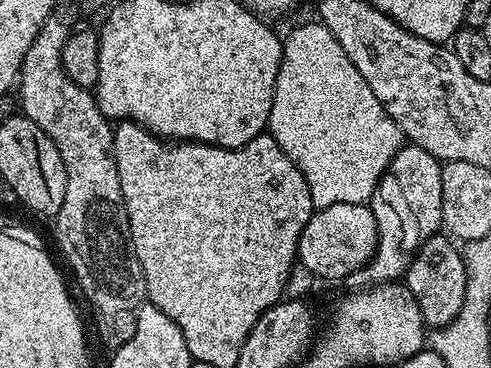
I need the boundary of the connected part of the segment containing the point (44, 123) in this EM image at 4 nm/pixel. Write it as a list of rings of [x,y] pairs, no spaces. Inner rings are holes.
[[[54,16],[45,22],[31,48],[27,48],[19,79],[19,110],[39,124],[51,136],[55,148],[59,148],[67,172],[67,192],[63,192],[63,204],[55,216],[57,246],[65,253],[93,309],[93,322],[102,344],[115,351],[135,336],[137,309],[147,302],[145,277],[129,238],[125,201],[113,159],[113,126],[99,108],[96,97],[65,75],[61,57],[71,30],[59,18]]]

